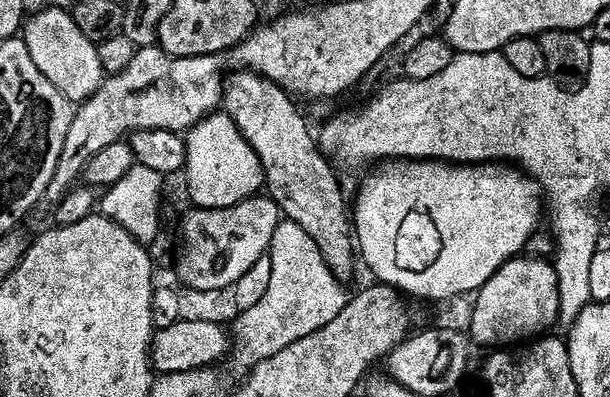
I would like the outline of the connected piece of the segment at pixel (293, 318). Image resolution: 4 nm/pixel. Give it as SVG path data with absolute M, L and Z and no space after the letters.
M287 221L280 222L278 229L274 229L270 256L273 261L270 289L267 290L265 297L258 302L258 305L252 309L241 311L230 327L231 334L234 336L230 364L232 363L233 369L240 374L240 377L247 376L253 367L274 357L274 353L282 353L282 349L294 345L294 341L302 341L302 337L310 337L310 333L330 325L330 321L334 321L334 317L338 317L338 313L342 313L342 309L350 298L349 292L344 292L347 291L345 284L334 277L334 273L330 271L318 249L318 245L314 243L314 237L310 237L310 233L306 233L306 229Z

